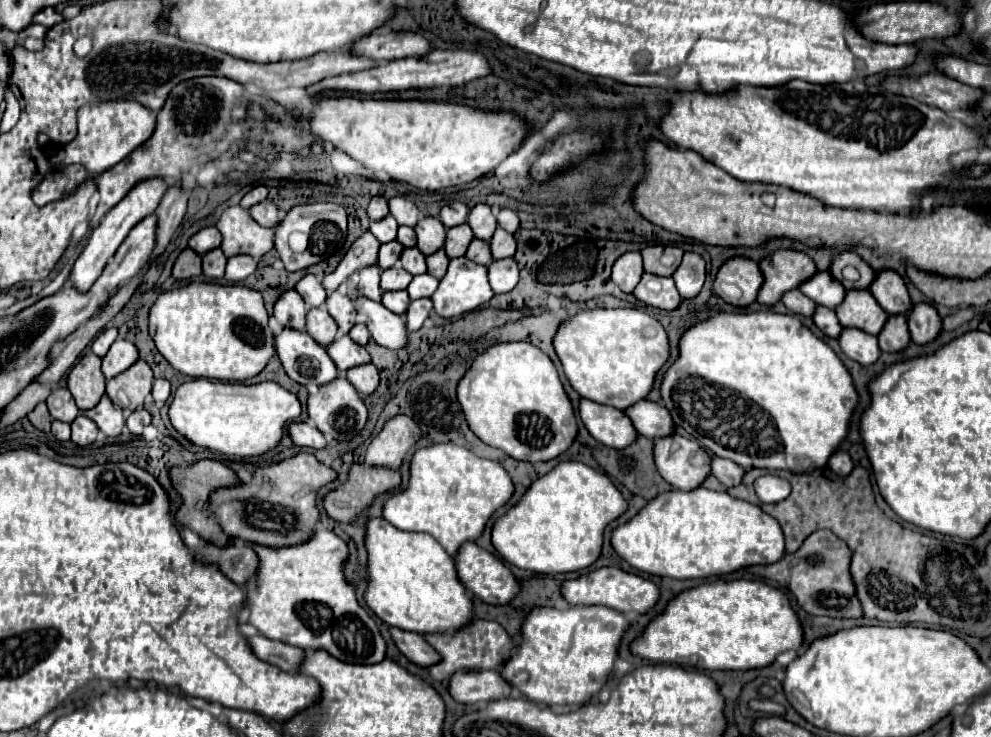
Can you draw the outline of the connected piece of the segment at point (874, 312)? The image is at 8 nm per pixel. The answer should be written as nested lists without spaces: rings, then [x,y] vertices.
[[[868,290],[846,292],[846,298],[836,308],[836,314],[844,328],[860,328],[872,336],[878,336],[888,316]]]

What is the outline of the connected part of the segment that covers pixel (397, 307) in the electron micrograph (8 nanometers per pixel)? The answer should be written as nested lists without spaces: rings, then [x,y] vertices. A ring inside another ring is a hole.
[[[406,290],[384,292],[382,294],[382,304],[394,314],[406,314],[406,308],[410,306],[410,296],[408,296]]]

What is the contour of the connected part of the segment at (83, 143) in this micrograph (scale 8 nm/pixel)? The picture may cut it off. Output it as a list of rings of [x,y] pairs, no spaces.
[[[112,100],[98,104],[84,104],[78,110],[78,136],[64,146],[62,156],[64,164],[82,164],[88,172],[98,174],[122,158],[126,158],[132,150],[142,146],[156,128],[156,114],[152,114],[146,106],[134,100]]]

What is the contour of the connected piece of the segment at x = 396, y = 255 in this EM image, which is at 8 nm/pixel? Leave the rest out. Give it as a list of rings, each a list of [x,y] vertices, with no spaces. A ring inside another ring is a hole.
[[[388,242],[388,244],[382,244],[380,246],[380,252],[378,252],[378,266],[380,268],[392,268],[398,260],[400,260],[400,254],[402,254],[404,246],[398,244],[398,242]]]

